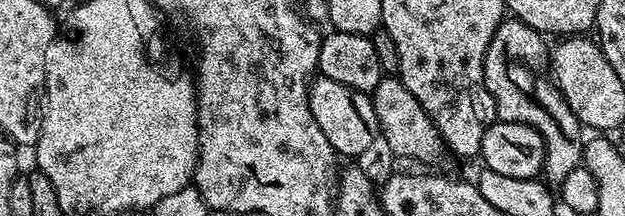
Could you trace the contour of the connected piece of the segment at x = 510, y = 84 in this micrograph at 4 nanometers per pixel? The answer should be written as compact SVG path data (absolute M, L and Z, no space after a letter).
M516 18L502 19L501 25L495 30L495 34L491 38L491 42L487 46L487 54L485 55L485 85L491 94L491 98L497 107L497 120L511 122L512 124L526 124L531 126L542 138L545 143L545 166L543 176L550 185L559 186L563 182L563 178L567 178L567 174L571 174L571 170L579 167L583 160L583 125L575 118L575 114L571 110L571 106L567 106L565 97L561 95L557 85L553 83L551 75L551 48L550 45L545 45L546 37L542 33L535 31L531 26L527 26L523 21Z

